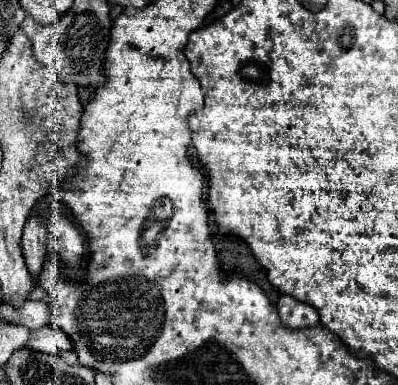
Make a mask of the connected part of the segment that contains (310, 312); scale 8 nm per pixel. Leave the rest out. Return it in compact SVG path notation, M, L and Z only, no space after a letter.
M280 296L278 300L278 314L282 318L284 324L288 324L290 328L304 328L304 326L316 326L318 320L318 312L308 306L298 302L292 296Z

